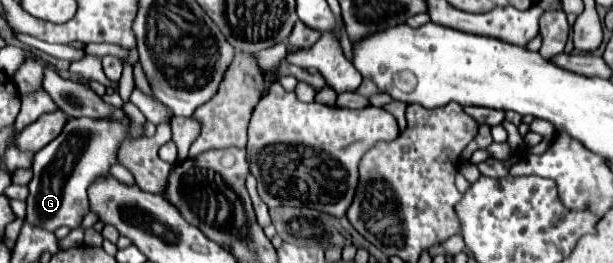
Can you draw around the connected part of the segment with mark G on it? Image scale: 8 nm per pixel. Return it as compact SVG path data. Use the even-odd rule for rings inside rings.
M67 118L61 134L33 158L33 180L27 186L27 220L49 232L59 226L79 228L83 216L91 210L87 188L95 180L111 176L111 166L119 164L117 152L127 136L129 128L113 118Z

